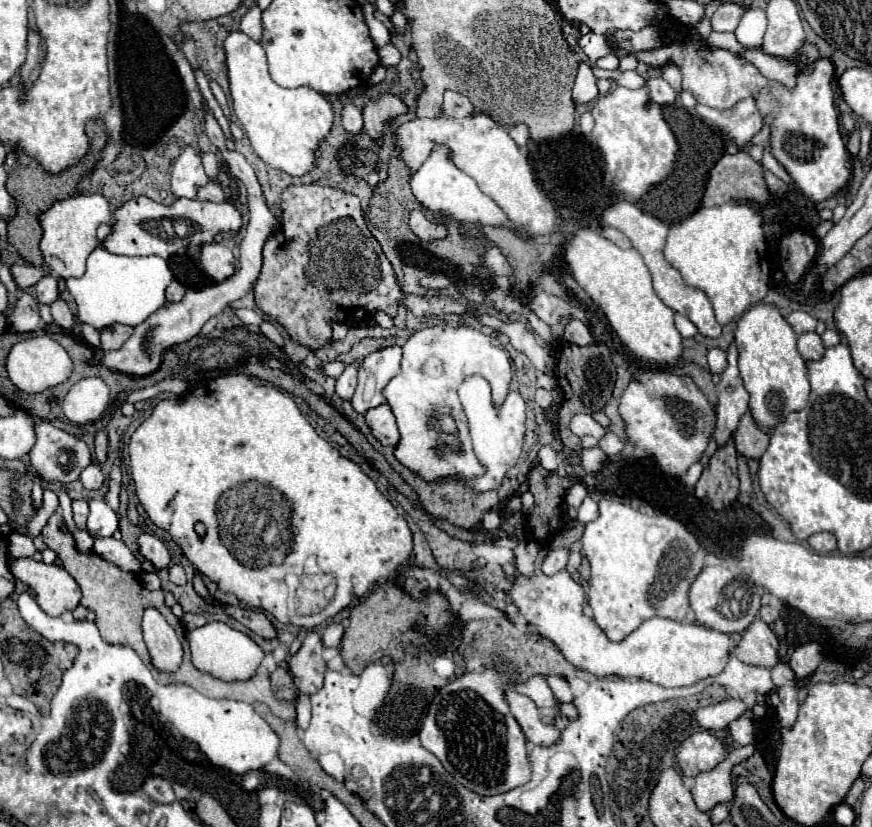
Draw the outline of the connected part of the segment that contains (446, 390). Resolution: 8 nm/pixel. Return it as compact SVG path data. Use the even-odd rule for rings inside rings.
M436 325L436 327L426 327L424 331L416 331L406 343L404 343L404 357L402 357L402 365L400 365L400 373L396 377L390 379L390 383L384 387L384 397L396 417L396 425L400 431L400 441L394 447L394 457L412 473L416 473L422 481L426 483L442 483L442 481L472 481L484 475L484 465L480 465L480 461L476 459L472 445L470 445L470 437L466 433L466 417L462 411L462 405L458 401L458 387L462 385L464 379L472 377L472 375L482 375L490 387L492 387L492 399L494 405L500 407L508 395L508 385L512 379L512 367L510 367L510 357L506 355L506 351L498 345L492 343L490 335L484 335L482 331L476 331L472 327L460 325L460 327L444 327L444 325ZM438 407L450 407L452 417L456 421L458 433L444 433L442 429L432 425L432 419L436 417L436 409Z

